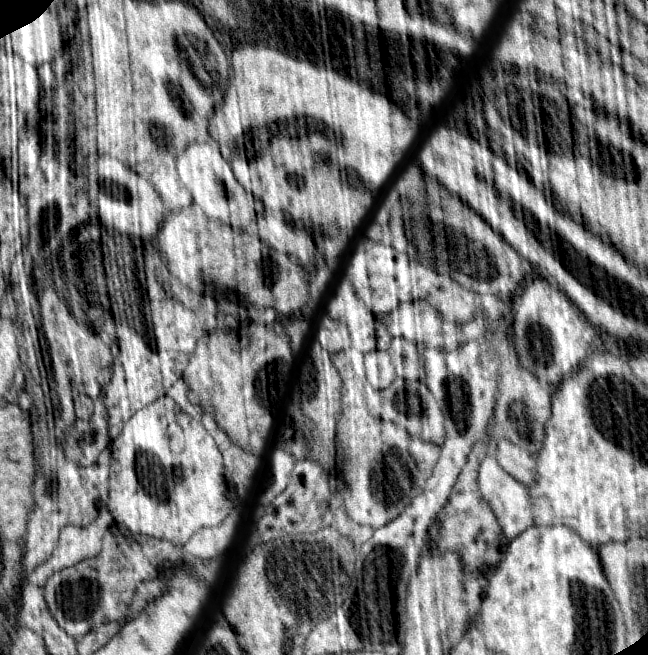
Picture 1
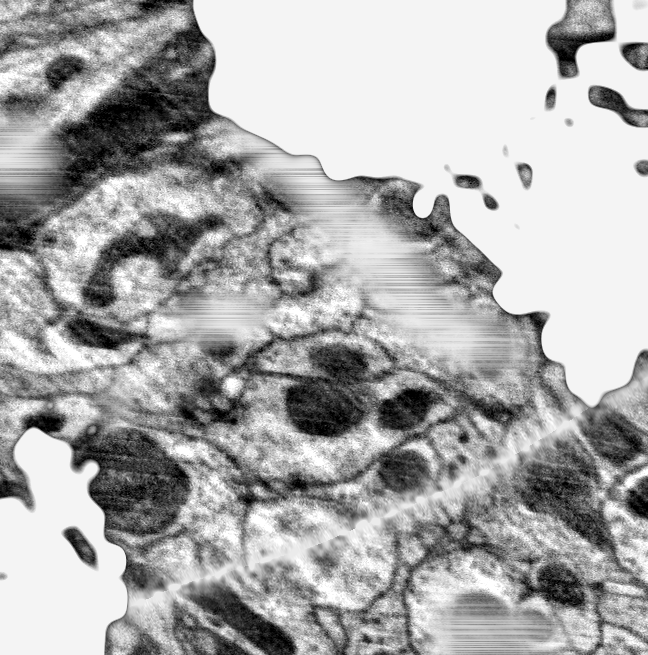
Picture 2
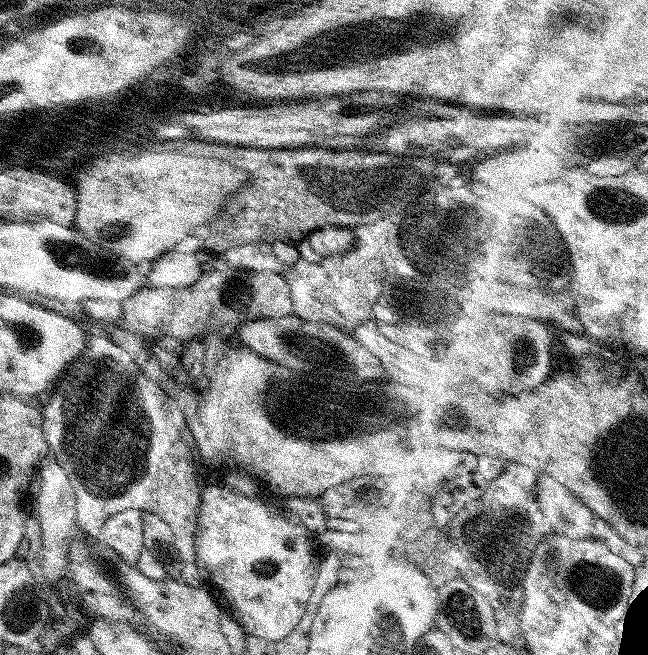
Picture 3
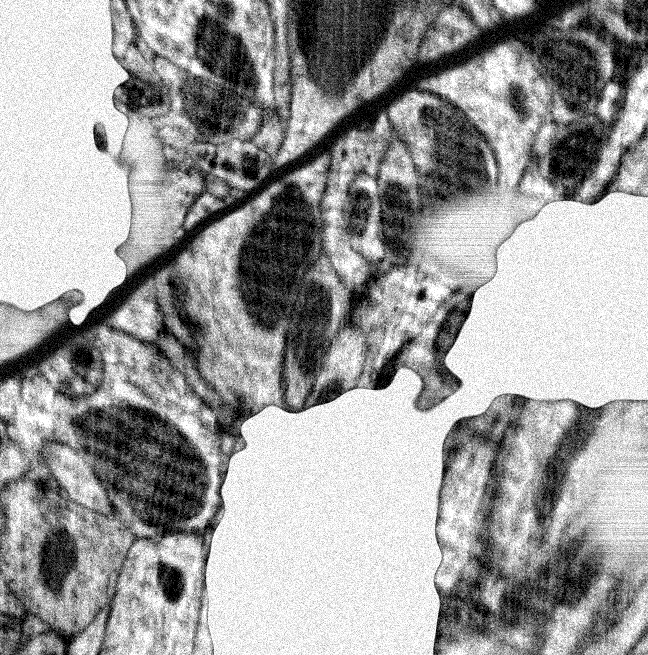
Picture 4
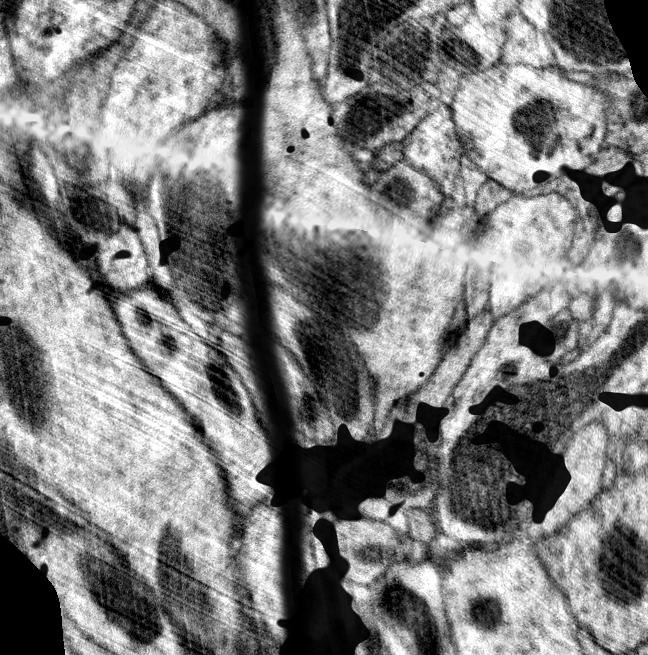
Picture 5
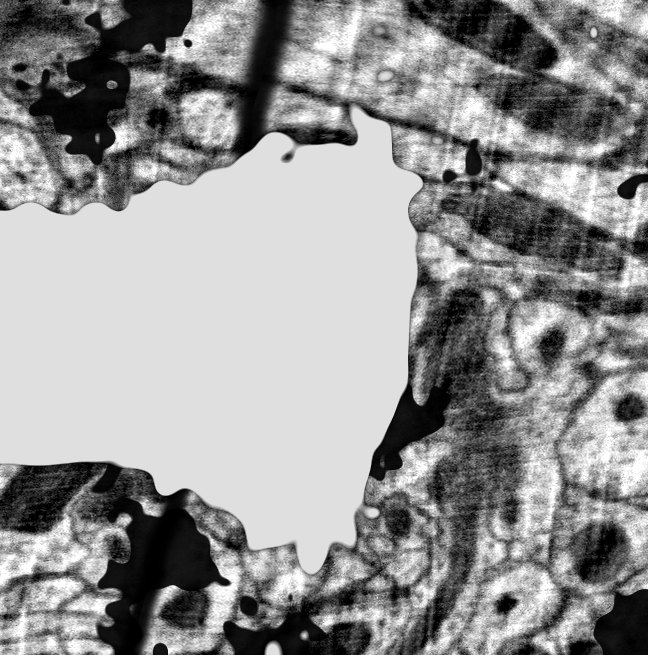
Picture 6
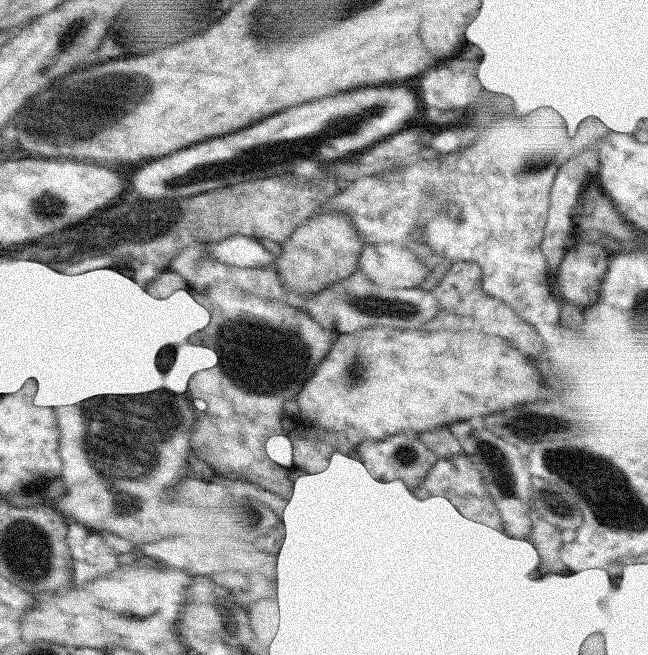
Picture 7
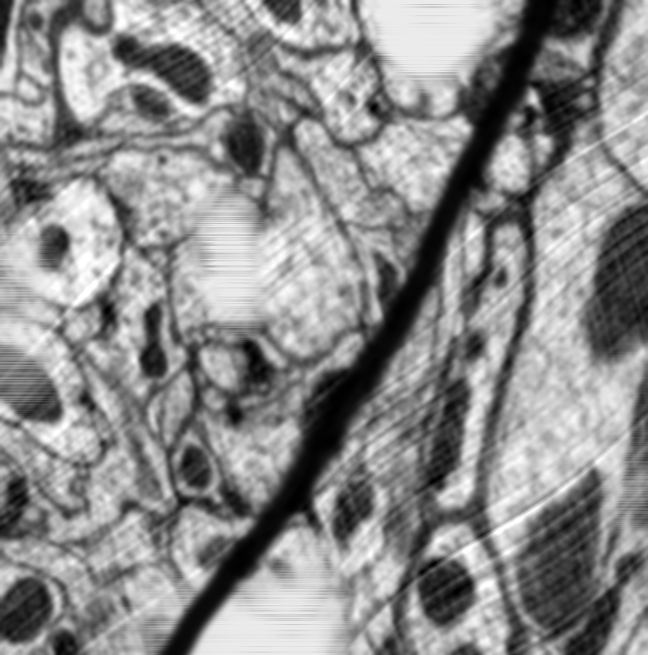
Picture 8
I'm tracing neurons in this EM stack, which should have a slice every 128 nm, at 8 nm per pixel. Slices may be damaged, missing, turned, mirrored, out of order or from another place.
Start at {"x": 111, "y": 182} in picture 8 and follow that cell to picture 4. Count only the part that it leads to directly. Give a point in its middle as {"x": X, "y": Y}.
{"x": 183, "y": 184}

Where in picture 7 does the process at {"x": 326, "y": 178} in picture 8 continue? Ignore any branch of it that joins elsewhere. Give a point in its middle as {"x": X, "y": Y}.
{"x": 464, "y": 307}

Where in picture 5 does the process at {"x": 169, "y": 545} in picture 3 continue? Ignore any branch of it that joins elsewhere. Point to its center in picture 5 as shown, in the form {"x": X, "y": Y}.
{"x": 559, "y": 336}

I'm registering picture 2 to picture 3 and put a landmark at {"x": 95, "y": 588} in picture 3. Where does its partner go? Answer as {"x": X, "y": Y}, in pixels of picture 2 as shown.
{"x": 202, "y": 606}

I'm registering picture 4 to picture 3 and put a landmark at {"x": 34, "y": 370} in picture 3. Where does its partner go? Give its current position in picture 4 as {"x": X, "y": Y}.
{"x": 149, "y": 559}

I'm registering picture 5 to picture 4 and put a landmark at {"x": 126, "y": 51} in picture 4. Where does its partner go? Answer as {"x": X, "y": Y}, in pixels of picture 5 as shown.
{"x": 482, "y": 14}

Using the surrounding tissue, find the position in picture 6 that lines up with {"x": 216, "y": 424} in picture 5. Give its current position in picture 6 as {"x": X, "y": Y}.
{"x": 326, "y": 118}

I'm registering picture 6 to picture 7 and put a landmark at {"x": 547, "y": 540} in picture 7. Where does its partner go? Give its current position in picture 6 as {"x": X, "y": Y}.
{"x": 111, "y": 537}

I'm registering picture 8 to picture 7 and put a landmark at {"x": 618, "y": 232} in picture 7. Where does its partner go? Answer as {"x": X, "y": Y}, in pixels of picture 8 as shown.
{"x": 371, "y": 53}

